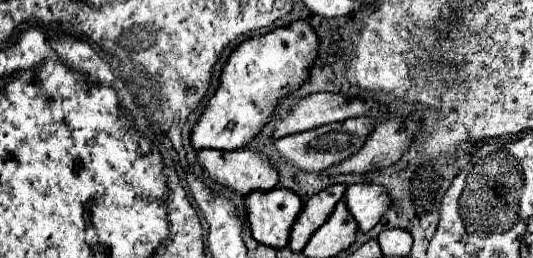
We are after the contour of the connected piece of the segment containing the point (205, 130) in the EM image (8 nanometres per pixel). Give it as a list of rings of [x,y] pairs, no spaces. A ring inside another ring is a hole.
[[[305,20],[293,22],[293,28],[285,26],[267,32],[265,36],[249,38],[241,46],[237,46],[223,68],[221,84],[215,96],[209,100],[201,120],[193,128],[193,148],[245,148],[271,120],[279,98],[289,96],[309,80],[309,72],[317,58],[317,52],[319,38],[311,24]]]

